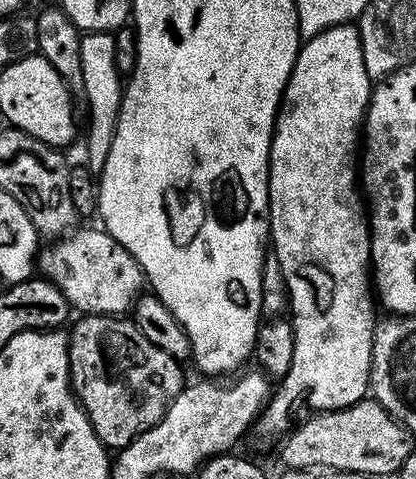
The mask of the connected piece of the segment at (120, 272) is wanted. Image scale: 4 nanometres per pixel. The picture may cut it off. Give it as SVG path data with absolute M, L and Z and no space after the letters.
M74 228L68 235L46 244L49 246L46 249L42 248L38 252L35 265L39 270L40 276L57 285L59 291L63 291L63 295L69 301L70 306L78 314L98 313L104 317L116 317L128 314L132 310L137 298L141 296L143 286L147 281L145 274L141 272L139 263L111 234L106 233L104 228L81 228Z

